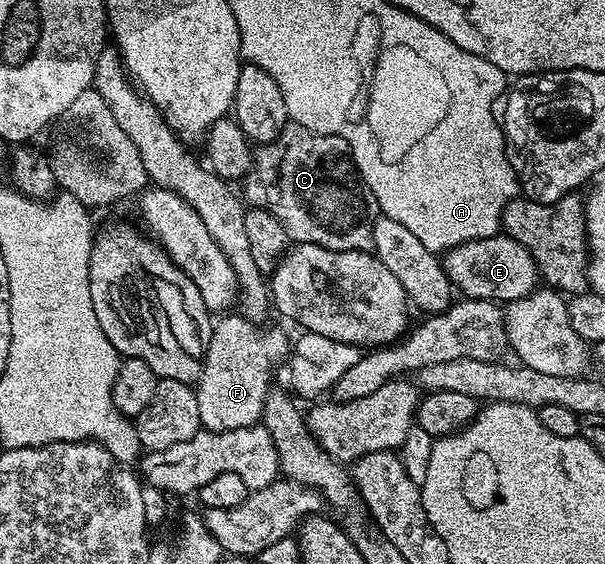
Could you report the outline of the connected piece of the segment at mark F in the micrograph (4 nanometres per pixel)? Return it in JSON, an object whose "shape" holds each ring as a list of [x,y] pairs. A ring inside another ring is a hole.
{"shape":[[[224,315],[219,318],[212,338],[207,338],[200,380],[195,386],[198,399],[200,423],[205,430],[225,433],[231,429],[241,429],[257,424],[264,416],[264,401],[268,398],[272,381],[272,368],[290,353],[290,337],[280,329],[260,329],[257,322],[248,321],[243,315]]]}

